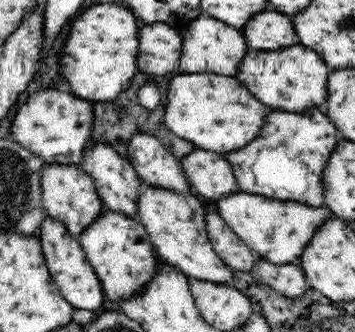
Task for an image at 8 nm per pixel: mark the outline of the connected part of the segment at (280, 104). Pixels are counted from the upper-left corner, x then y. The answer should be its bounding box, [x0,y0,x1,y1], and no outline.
[238,43,332,113]

